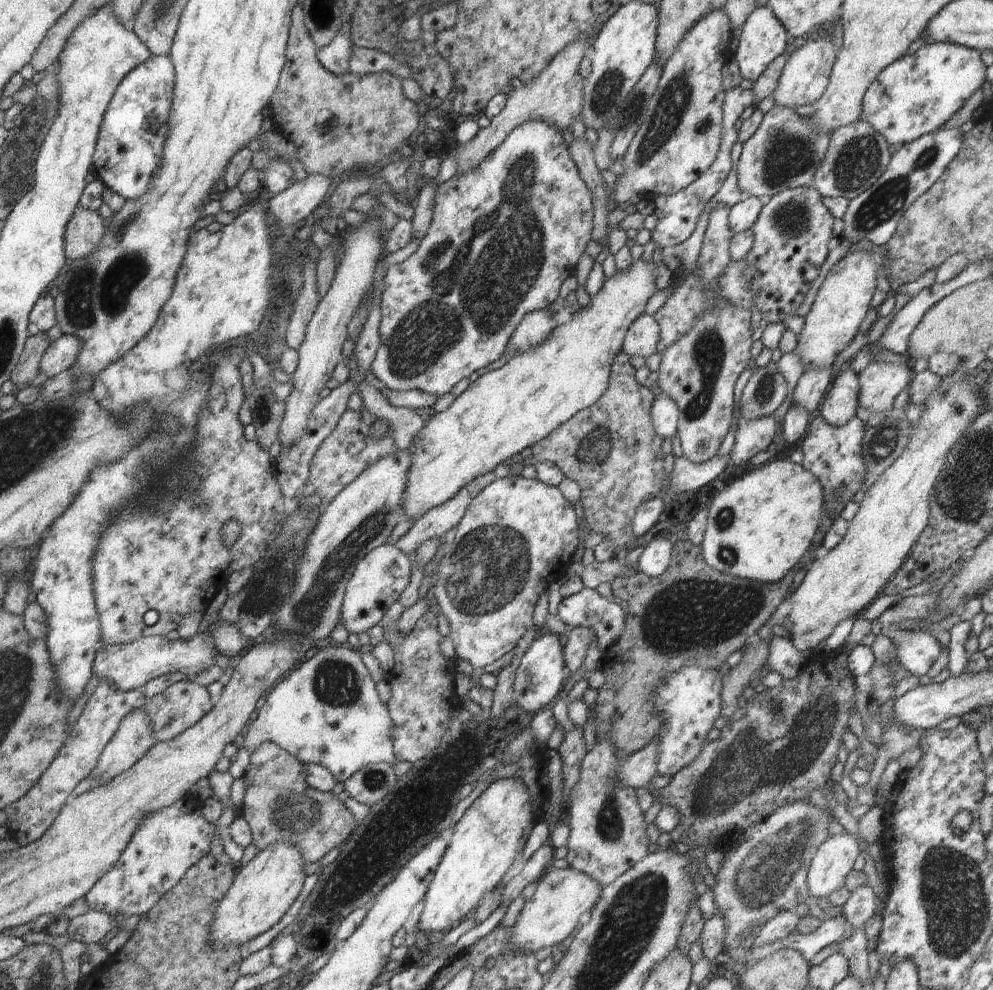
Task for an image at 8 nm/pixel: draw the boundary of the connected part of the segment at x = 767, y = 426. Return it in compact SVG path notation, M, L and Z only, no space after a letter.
M773 415L761 419L740 418L737 425L735 443L729 453L729 461L724 472L744 466L752 456L766 450L778 430L778 424Z

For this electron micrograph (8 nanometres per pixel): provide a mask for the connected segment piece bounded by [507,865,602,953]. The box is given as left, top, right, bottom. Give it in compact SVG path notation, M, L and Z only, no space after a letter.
M552 865L536 881L534 895L526 899L515 924L512 926L511 939L507 942L512 951L536 953L546 946L564 942L572 930L578 926L583 912L590 911L599 899L602 886L575 868L555 869Z

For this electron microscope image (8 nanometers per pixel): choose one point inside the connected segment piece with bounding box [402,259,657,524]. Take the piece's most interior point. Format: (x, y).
(506, 410)

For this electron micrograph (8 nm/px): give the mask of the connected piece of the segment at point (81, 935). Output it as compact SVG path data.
M88 910L69 920L67 933L71 940L79 940L85 945L92 944L92 942L101 943L103 938L110 936L114 927L121 924L122 922L113 922L109 914Z

